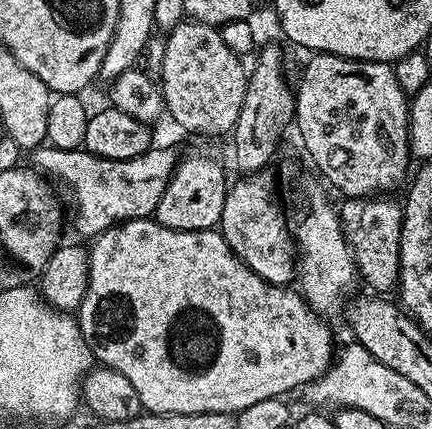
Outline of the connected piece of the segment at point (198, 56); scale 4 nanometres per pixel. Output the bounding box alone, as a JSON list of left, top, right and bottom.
[160,21,248,135]

